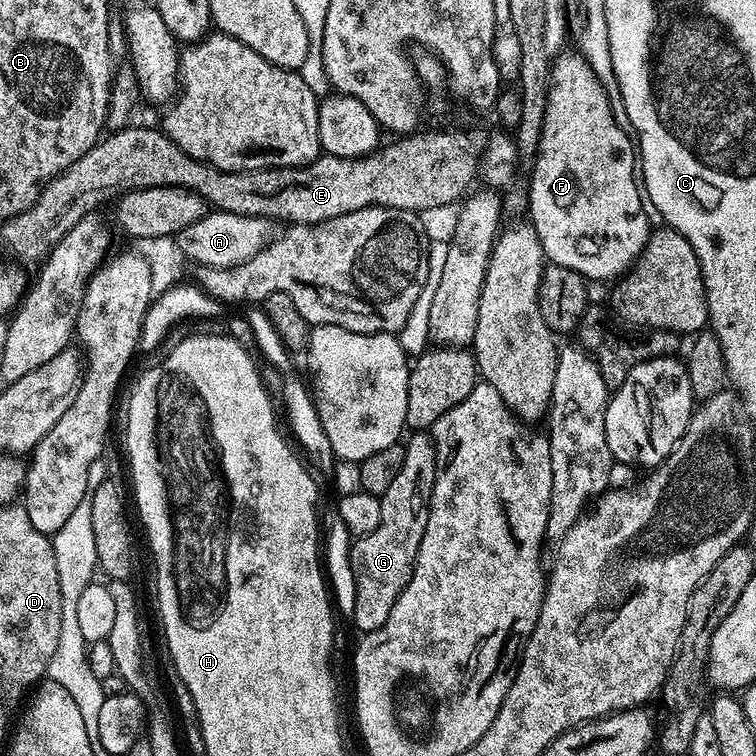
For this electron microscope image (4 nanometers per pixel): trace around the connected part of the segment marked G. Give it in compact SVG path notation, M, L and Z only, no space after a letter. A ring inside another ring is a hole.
M413 431L404 444L402 470L390 482L390 490L380 497L382 518L370 534L357 536L351 541L350 566L354 574L354 610L350 617L356 623L357 633L373 632L390 618L394 602L406 590L418 558L418 546L422 546L422 534L426 530L428 500L436 477L436 443L427 431Z

